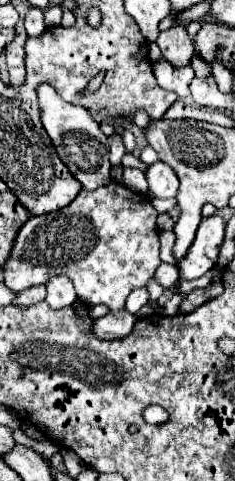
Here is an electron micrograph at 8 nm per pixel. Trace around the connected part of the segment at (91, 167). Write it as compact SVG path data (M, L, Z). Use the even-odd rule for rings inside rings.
M51 85L39 87L39 105L41 105L41 123L51 137L59 159L67 165L71 175L83 185L87 191L95 191L101 185L111 181L111 165L109 165L109 149L107 137L101 133L99 123L91 117L91 113L79 105L71 105L63 101Z

